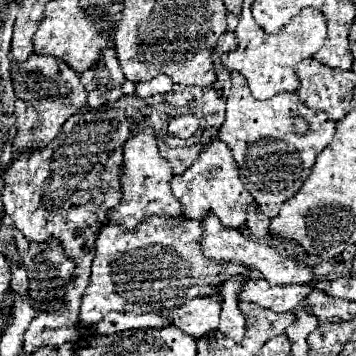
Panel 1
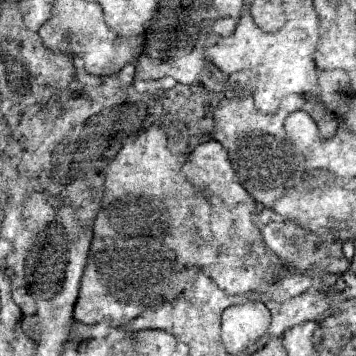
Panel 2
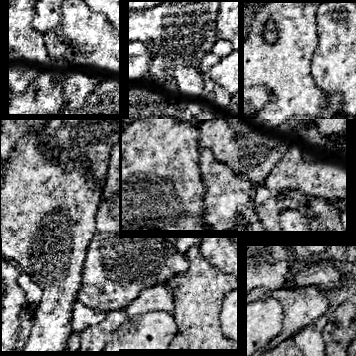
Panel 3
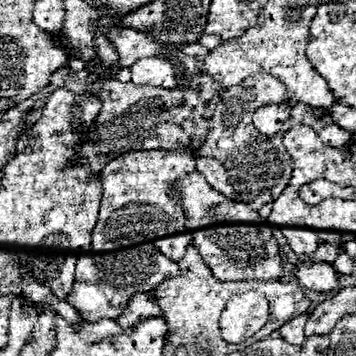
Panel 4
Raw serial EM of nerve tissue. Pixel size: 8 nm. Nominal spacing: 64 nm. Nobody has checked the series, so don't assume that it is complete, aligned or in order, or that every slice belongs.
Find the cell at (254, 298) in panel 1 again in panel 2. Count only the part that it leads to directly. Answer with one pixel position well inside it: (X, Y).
(280, 291)

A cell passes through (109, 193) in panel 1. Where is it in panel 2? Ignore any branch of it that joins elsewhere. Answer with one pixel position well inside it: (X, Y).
(68, 148)

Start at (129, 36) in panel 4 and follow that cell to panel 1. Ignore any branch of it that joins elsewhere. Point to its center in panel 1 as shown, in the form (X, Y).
(67, 33)

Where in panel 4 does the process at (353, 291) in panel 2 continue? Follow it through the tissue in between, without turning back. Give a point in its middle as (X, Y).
(345, 266)

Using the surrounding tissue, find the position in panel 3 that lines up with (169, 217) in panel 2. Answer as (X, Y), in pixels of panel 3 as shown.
(175, 200)

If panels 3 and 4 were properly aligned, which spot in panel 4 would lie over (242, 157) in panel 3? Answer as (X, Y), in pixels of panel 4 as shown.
(247, 190)

